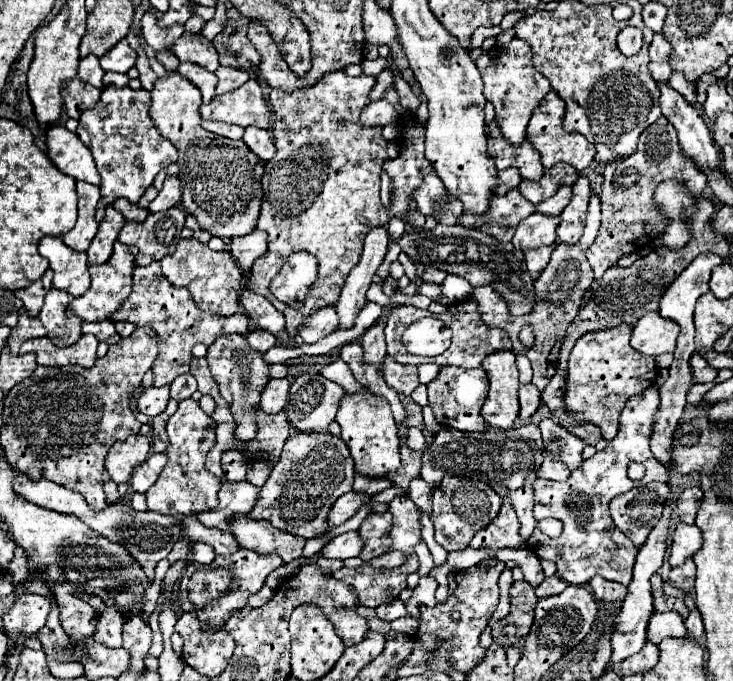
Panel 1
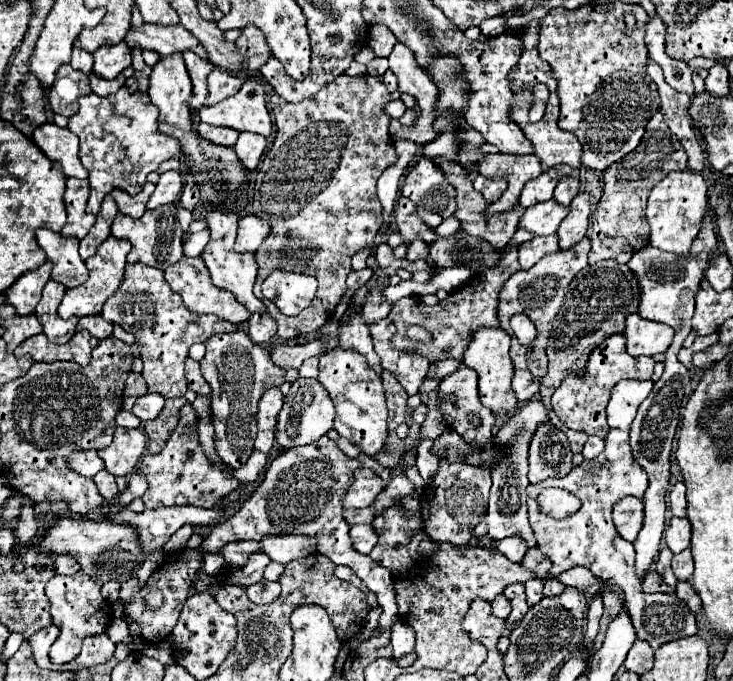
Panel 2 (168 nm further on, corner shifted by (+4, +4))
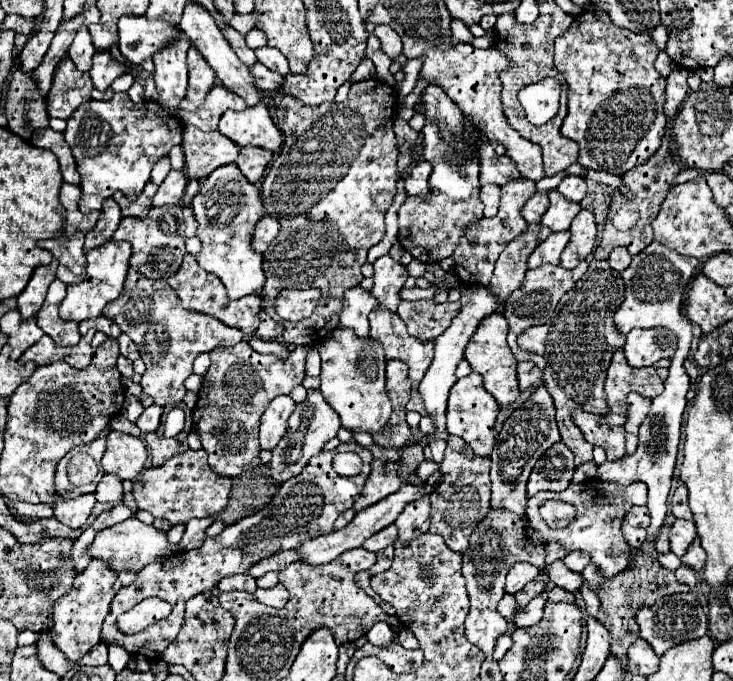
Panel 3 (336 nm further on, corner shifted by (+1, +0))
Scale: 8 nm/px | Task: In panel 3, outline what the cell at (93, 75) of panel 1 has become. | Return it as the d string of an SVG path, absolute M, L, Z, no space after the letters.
M81 27L75 35L75 41L69 47L69 57L75 63L75 67L83 73L87 73L91 69L91 57L95 53L95 47L91 43L91 35L87 31L87 27Z

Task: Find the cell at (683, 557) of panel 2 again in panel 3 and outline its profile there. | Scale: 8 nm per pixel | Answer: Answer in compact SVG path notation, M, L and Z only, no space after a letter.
M695 539L695 541L689 545L689 549L687 549L687 553L681 557L681 561L683 561L685 567L693 569L695 573L699 573L699 571L703 569L703 565L705 565L705 553L703 553L703 549L701 549L701 545L699 545L699 539Z

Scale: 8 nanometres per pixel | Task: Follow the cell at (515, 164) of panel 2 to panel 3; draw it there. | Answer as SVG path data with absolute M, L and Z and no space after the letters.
M519 177L519 181L507 181L507 185L501 185L501 207L499 213L491 219L483 217L479 221L475 221L473 225L467 227L463 239L459 241L459 245L455 247L451 259L455 261L455 275L459 277L459 281L463 285L475 283L475 285L489 285L489 279L493 275L493 265L499 257L499 253L505 249L505 245L515 239L519 233L523 233L527 229L527 221L521 217L521 207L525 205L525 201L537 191L535 181L531 179L523 179Z

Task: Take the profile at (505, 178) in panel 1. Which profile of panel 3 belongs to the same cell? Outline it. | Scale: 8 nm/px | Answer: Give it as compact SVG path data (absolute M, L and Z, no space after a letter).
M485 185L485 187L481 187L479 197L485 205L485 217L493 217L499 211L499 187L497 185Z

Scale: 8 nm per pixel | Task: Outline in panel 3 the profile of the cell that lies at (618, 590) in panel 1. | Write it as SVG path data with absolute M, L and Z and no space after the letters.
M555 561L547 567L547 573L551 577L551 581L557 585L557 587L563 587L571 593L577 593L579 587L583 585L583 575L581 573L575 573L571 569L567 569L561 561Z

